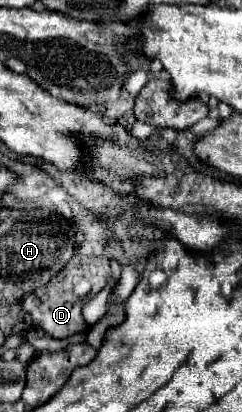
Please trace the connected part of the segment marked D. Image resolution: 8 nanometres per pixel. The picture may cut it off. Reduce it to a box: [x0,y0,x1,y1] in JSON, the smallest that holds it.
[22,254,110,338]

